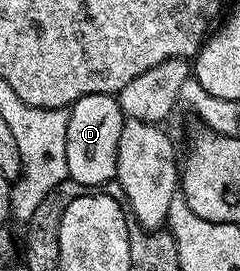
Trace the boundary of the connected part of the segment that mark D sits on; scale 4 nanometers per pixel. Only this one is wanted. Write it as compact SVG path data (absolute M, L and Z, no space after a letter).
M109 93L84 95L69 106L68 112L70 118L66 128L66 154L69 178L84 185L96 185L115 180L116 151L124 120L117 96Z

